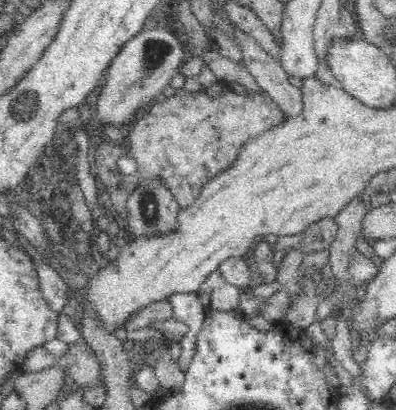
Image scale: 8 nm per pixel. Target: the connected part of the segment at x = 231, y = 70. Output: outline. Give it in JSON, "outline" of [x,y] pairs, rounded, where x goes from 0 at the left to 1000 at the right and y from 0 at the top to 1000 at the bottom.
{"outline":[[[538,120],[513,129],[510,139],[520,154],[518,161],[528,163],[556,198],[591,198],[614,207],[624,220],[654,227],[667,222],[639,183],[624,173],[609,146],[576,141]]]}

